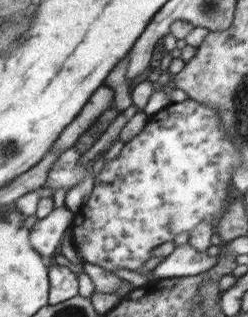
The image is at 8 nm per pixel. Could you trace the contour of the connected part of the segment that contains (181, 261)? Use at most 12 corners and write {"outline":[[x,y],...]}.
{"outline":[[188,242],[152,270],[153,281],[208,272],[217,258]]}

